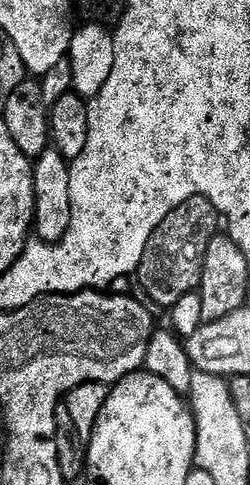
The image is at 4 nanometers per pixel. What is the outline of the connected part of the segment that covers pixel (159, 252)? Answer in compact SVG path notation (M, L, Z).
M194 196L173 209L159 223L157 230L153 230L145 246L145 254L141 254L137 273L139 284L143 287L142 295L152 305L160 304L164 310L170 310L185 297L185 294L199 291L205 254L209 250L209 242L217 234L218 228L215 227L218 224L221 224L220 213L215 211L207 197Z

